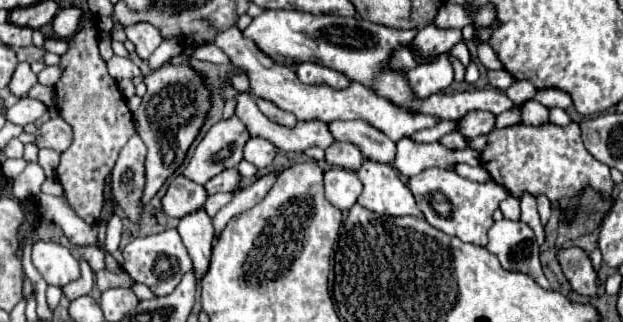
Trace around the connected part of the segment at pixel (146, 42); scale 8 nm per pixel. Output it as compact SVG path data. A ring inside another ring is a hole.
M146 22L124 26L124 32L126 32L128 40L132 40L136 44L136 52L140 58L148 58L162 42L160 30L152 24L146 24Z

